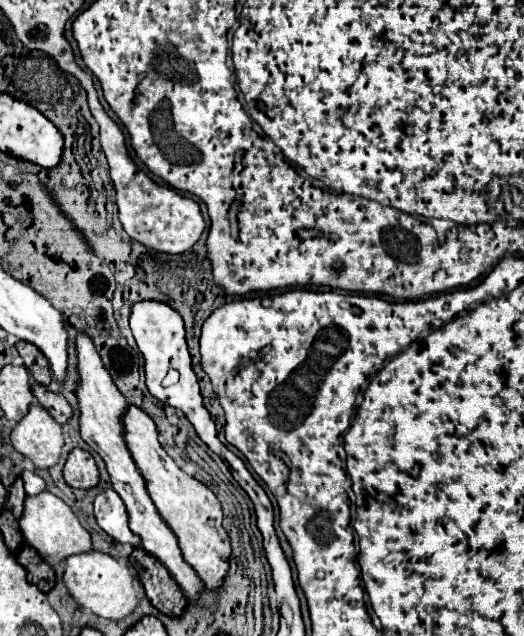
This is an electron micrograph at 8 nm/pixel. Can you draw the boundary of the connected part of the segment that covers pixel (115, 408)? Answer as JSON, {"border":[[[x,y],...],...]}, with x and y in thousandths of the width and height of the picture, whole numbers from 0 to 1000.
{"border":[[[151,525],[151,531],[147,531],[147,560],[151,560],[151,591],[155,591],[155,604],[147,613],[151,642],[155,642],[155,657],[151,657],[155,660],[155,686],[200,723],[216,770],[239,786],[239,799],[246,805],[246,830],[269,846],[269,862],[277,868],[284,868],[288,874],[296,874],[323,896],[323,903],[345,921],[345,928],[353,931],[361,947],[372,950],[372,947],[380,947],[380,937],[391,928],[391,918],[380,912],[376,899],[349,881],[338,843],[330,840],[330,833],[315,824],[315,818],[300,805],[300,799],[281,774],[277,752],[269,748],[261,730],[239,698],[235,654],[242,648],[246,632],[216,604],[208,585],[197,579],[189,557],[181,553],[177,538],[162,525]]]}

